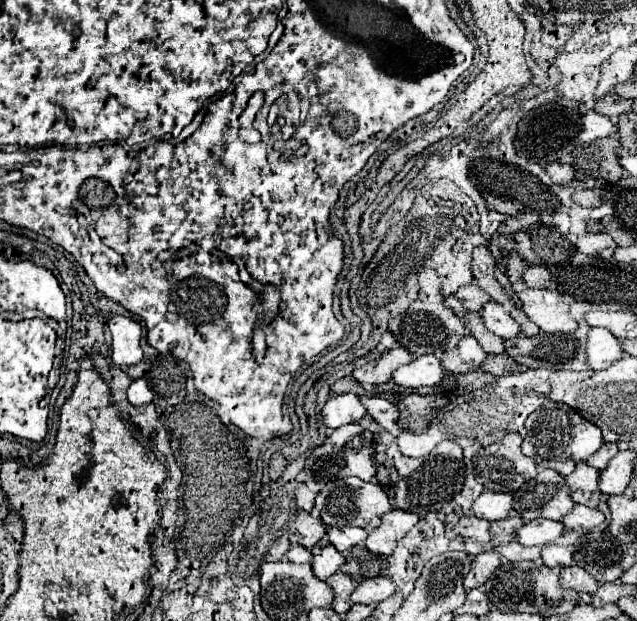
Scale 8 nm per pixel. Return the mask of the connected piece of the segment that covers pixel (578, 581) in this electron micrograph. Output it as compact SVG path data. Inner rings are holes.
M580 566L562 568L560 584L562 584L562 588L572 588L576 592L588 592L588 594L594 594L598 590L598 582Z

